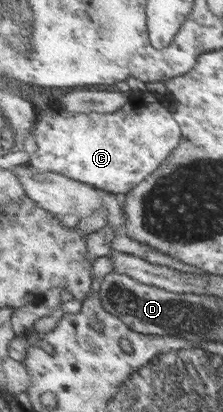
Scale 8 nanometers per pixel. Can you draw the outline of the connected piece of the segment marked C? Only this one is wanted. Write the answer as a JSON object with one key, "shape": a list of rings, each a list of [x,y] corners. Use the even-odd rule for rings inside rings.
{"shape":[[[144,102],[144,106],[127,103],[120,110],[108,114],[94,112],[89,115],[66,110],[57,112],[38,110],[37,120],[32,132],[37,149],[30,154],[28,161],[33,166],[33,171],[60,173],[89,184],[112,197],[122,198],[146,177],[155,173],[160,165],[172,156],[183,137],[181,126],[174,120],[172,110],[162,102]]]}

